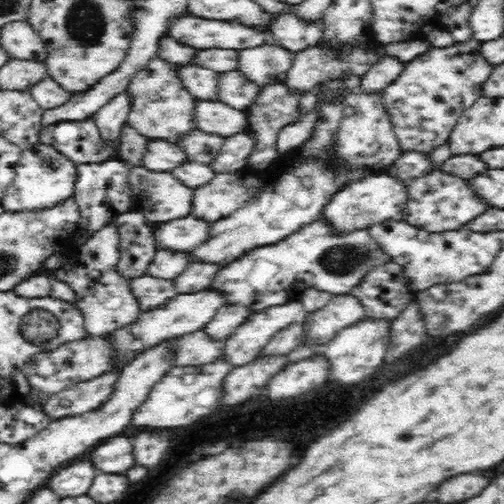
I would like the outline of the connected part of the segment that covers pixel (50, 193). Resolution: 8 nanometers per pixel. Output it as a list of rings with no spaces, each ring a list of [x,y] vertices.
[[[42,142],[28,147],[17,165],[17,176],[2,199],[4,210],[16,212],[51,207],[73,197],[79,180],[79,164],[58,151],[54,145]]]

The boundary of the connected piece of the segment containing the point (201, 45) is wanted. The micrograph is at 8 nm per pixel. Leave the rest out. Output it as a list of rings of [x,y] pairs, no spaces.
[[[184,16],[176,28],[172,28],[172,37],[181,43],[190,45],[200,50],[210,48],[221,48],[222,50],[248,50],[271,43],[270,34],[266,29],[260,29],[260,26],[248,25],[238,19],[234,20],[216,20],[201,19],[194,16]]]

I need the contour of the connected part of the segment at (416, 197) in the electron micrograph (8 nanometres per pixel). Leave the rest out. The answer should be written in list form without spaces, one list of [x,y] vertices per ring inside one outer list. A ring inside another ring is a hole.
[[[442,169],[433,171],[423,178],[412,178],[407,184],[409,185],[409,197],[403,219],[428,232],[462,229],[491,207],[480,198],[480,195],[476,195],[477,191],[470,185],[468,179],[444,172]]]

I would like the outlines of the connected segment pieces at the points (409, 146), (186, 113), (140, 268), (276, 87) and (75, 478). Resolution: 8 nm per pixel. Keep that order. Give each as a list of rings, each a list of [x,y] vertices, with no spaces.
[[[470,36],[468,40],[454,42],[448,47],[432,47],[422,56],[407,62],[404,72],[381,90],[402,153],[430,153],[447,143],[464,110],[484,96],[484,82],[494,72],[495,64],[482,55],[482,44]]]
[[[152,59],[148,66],[135,74],[127,90],[132,95],[132,110],[128,125],[151,140],[165,140],[177,144],[182,136],[199,130],[194,119],[198,99],[184,87],[176,66],[162,59]]]
[[[142,209],[120,214],[120,218],[115,221],[121,242],[118,268],[124,275],[134,279],[146,273],[158,250],[158,225],[148,221]]]
[[[283,81],[264,84],[258,102],[247,111],[248,123],[250,123],[248,131],[251,130],[256,135],[256,148],[247,161],[251,171],[257,172],[277,165],[280,156],[277,149],[278,131],[288,124],[304,120],[306,112],[300,106],[300,98],[304,92],[304,89],[290,89]]]
[[[76,462],[72,466],[60,468],[48,482],[46,486],[58,496],[58,498],[68,498],[68,496],[82,496],[88,492],[92,486],[92,480],[96,478],[96,468],[90,462]]]

